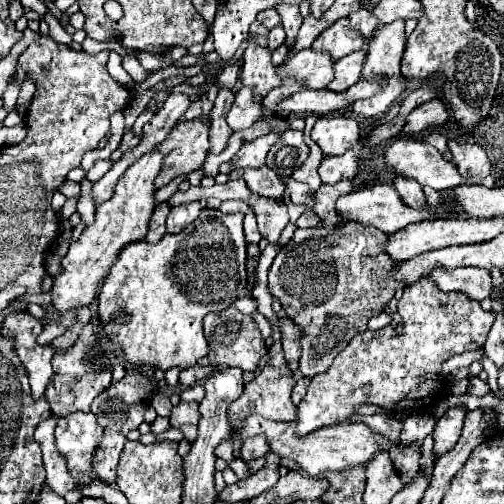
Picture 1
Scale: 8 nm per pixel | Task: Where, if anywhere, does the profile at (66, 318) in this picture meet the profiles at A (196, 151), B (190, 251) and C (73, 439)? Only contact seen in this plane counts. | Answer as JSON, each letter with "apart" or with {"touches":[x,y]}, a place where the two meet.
{"A":{"touches":[160,169]},"B":{"touches":[118,256]},"C":"apart"}

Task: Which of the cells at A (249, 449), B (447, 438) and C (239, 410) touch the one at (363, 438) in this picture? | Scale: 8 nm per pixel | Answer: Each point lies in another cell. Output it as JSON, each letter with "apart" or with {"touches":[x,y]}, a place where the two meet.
{"A":{"touches":[258,435]},"B":"apart","C":{"touches":[263,417]}}

